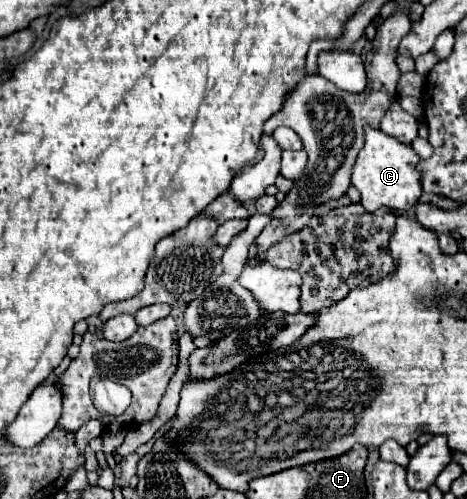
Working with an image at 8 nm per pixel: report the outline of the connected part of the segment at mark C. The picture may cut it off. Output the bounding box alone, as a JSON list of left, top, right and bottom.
[352,127,422,211]

